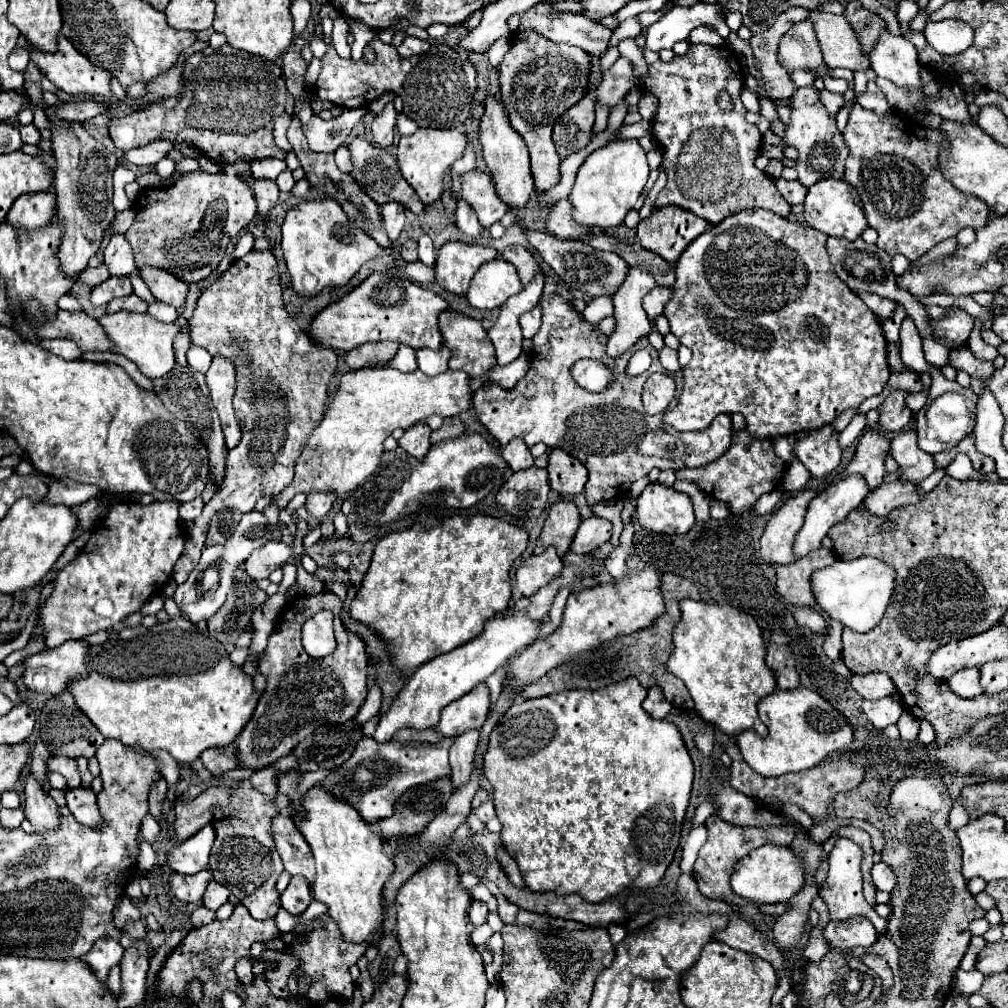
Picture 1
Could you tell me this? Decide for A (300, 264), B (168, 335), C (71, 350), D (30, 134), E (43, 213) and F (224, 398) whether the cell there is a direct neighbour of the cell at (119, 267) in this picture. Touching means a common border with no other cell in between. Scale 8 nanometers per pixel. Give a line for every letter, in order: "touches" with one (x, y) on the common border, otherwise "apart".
A: apart
B: apart
C: apart
D: apart
E: apart
F: apart

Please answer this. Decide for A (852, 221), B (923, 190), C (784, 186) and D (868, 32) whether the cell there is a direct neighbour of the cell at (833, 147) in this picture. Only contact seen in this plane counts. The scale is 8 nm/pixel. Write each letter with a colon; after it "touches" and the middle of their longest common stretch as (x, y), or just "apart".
A: touches (823, 179)
B: touches (847, 155)
C: touches (801, 183)
D: apart

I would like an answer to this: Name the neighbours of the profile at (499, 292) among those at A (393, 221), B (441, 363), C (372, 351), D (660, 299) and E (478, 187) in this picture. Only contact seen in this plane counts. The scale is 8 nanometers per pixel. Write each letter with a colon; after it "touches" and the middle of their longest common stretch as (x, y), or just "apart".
A: apart
B: apart
C: apart
D: apart
E: apart

